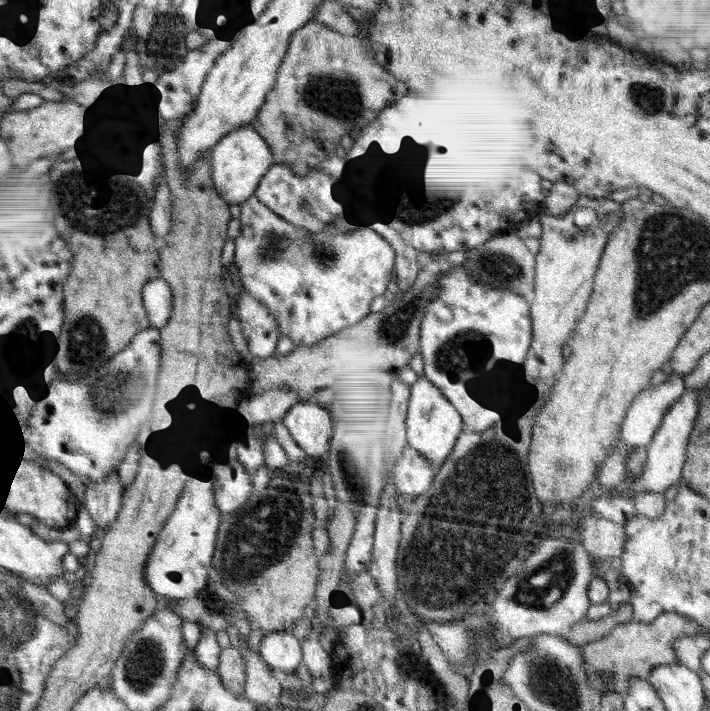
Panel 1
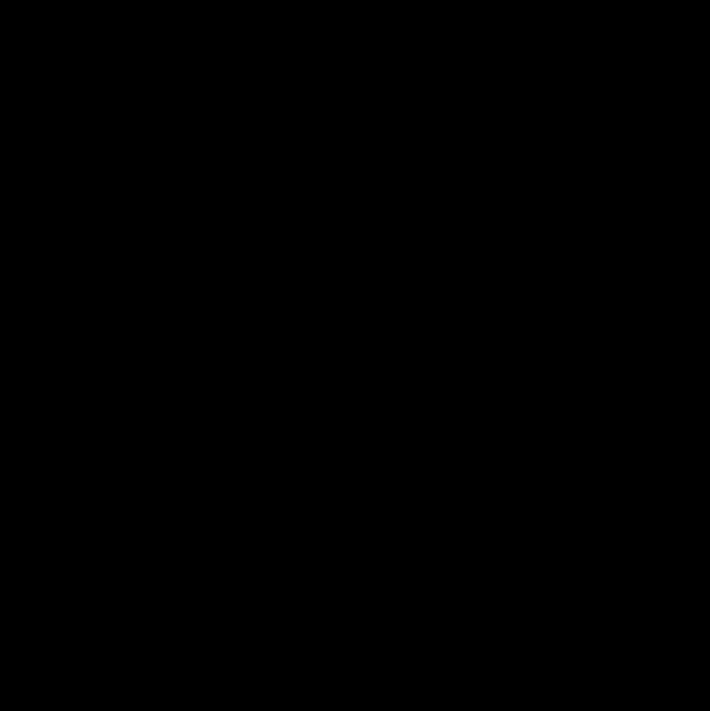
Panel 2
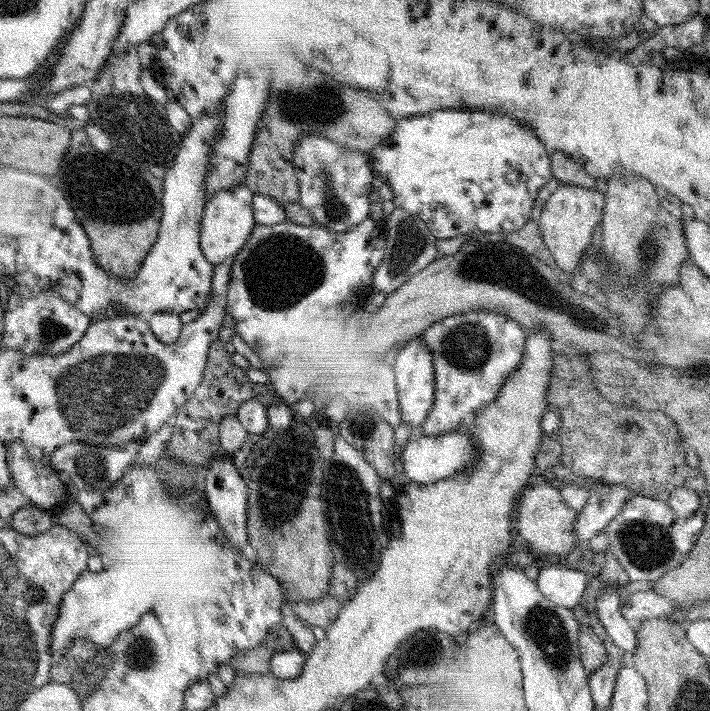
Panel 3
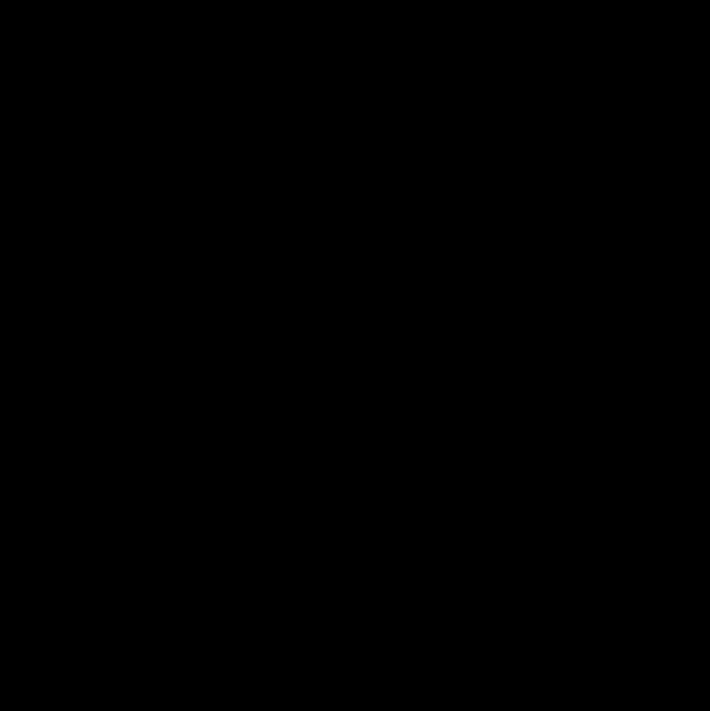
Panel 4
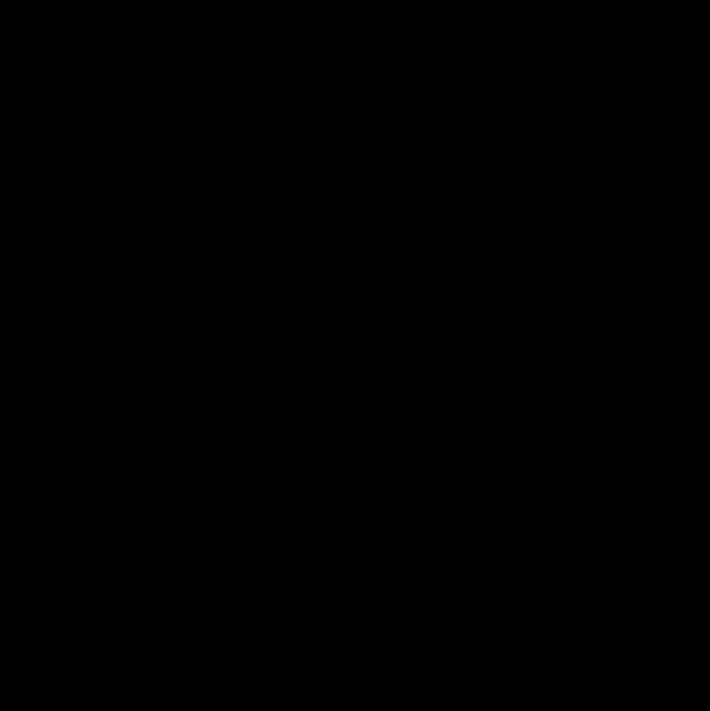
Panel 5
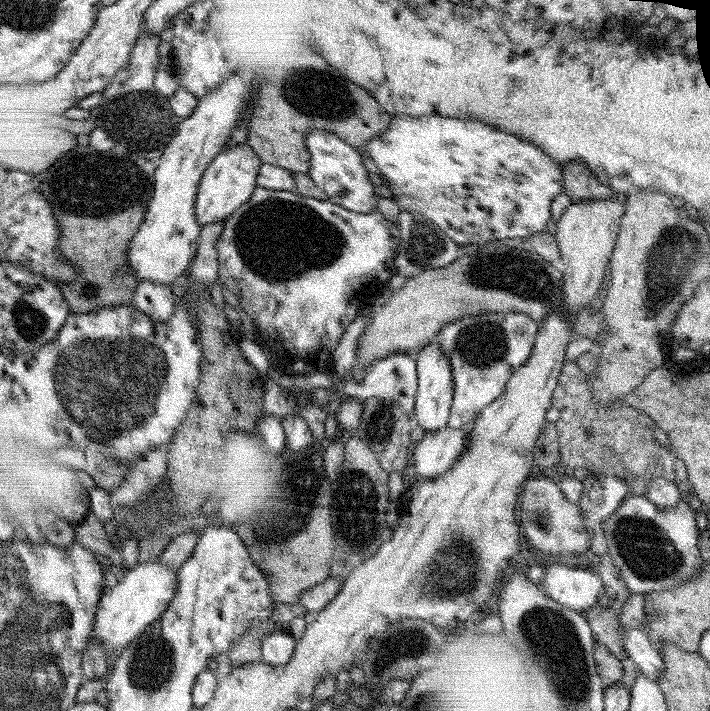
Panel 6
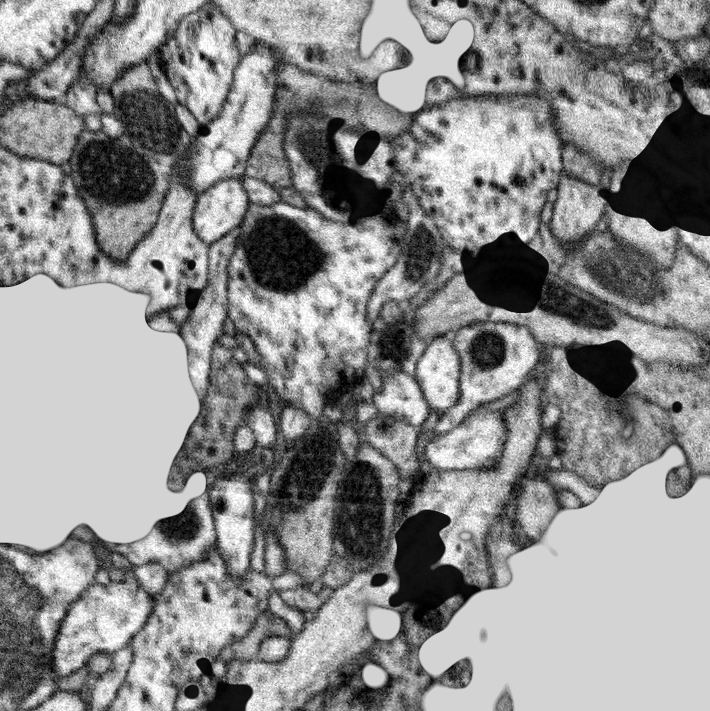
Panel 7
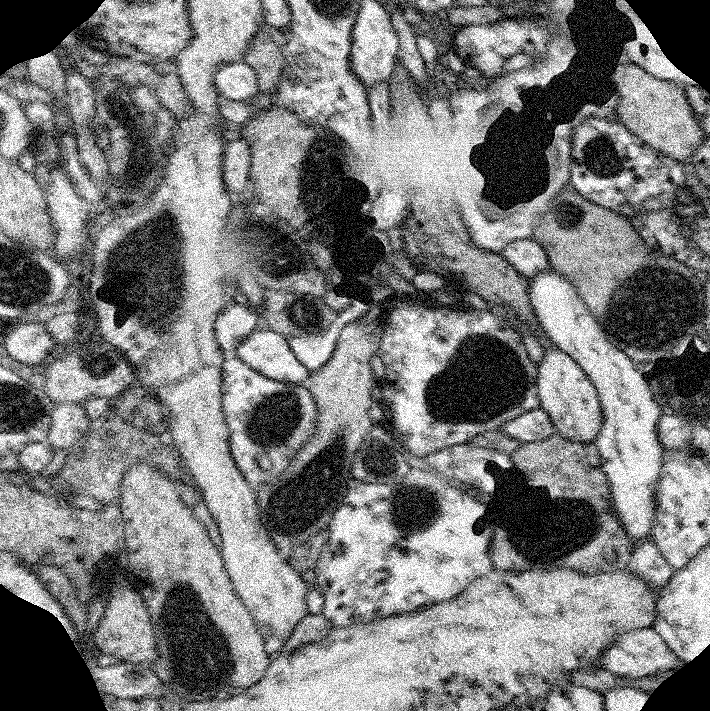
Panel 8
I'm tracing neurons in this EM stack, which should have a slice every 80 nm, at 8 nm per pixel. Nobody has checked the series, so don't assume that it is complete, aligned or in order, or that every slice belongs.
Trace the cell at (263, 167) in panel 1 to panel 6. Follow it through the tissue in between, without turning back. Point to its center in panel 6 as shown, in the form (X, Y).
(229, 182)

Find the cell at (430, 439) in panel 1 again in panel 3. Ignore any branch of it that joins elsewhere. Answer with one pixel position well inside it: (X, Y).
(413, 369)

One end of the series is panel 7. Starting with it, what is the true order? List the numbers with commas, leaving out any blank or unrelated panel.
7, 3, 6, 8, 1

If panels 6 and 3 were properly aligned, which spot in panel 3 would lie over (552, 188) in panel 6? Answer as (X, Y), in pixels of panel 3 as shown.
(538, 180)

